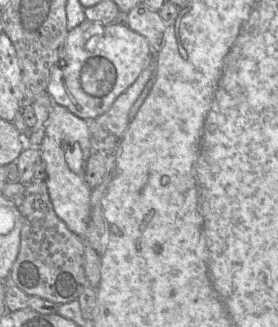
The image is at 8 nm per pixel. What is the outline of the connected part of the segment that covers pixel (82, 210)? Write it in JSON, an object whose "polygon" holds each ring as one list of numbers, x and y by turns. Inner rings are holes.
{"polygon":[[53,103,45,135,39,148,41,159,46,165,45,182,53,209,70,231,82,237,87,230,91,209,91,188,85,179,88,159,92,154,89,121]]}

